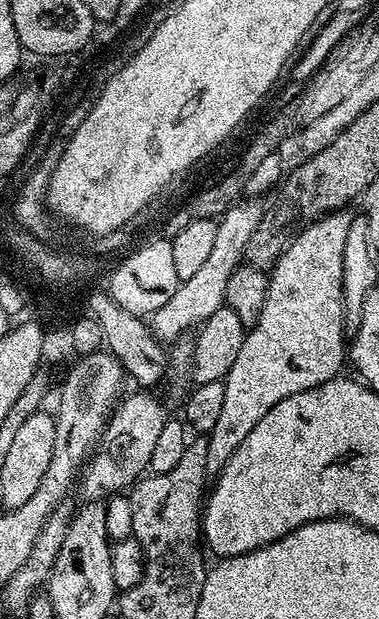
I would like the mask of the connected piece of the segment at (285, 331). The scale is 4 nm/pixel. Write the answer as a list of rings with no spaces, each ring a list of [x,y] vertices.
[[[350,211],[329,212],[320,220],[306,225],[295,233],[291,243],[279,254],[275,267],[270,269],[267,281],[267,293],[255,323],[246,329],[241,350],[233,366],[229,366],[229,374],[223,380],[225,398],[221,402],[221,410],[217,414],[217,422],[213,430],[206,433],[207,442],[207,475],[214,478],[233,458],[233,450],[245,442],[249,430],[277,406],[289,394],[301,394],[301,390],[309,390],[318,384],[335,379],[344,371],[345,336],[343,340],[343,300],[345,301],[345,277],[343,275],[343,255],[345,242],[349,238],[349,226],[353,216]]]

